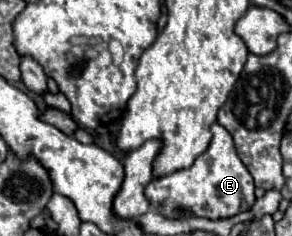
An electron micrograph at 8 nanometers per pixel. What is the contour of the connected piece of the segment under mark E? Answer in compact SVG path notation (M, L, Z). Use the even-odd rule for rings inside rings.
M214 122L212 134L214 136L208 150L200 154L190 168L158 176L146 186L146 198L166 218L180 218L184 210L204 218L228 218L248 210L254 204L254 180L250 178L246 166L242 166L228 130L222 124Z

